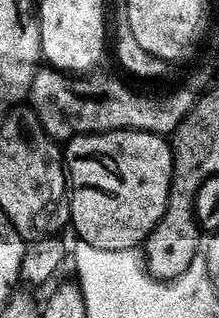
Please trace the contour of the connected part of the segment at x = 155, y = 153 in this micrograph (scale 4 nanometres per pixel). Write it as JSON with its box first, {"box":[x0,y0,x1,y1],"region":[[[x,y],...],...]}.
{"box":[63,130,173,250],"region":[[[107,130],[100,134],[79,134],[68,139],[63,146],[63,165],[67,171],[67,193],[69,196],[69,222],[71,230],[78,234],[81,242],[91,244],[104,250],[131,250],[140,247],[149,233],[157,227],[163,216],[165,205],[169,199],[169,181],[173,175],[173,151],[170,143],[160,134],[152,134],[146,130]]]}

